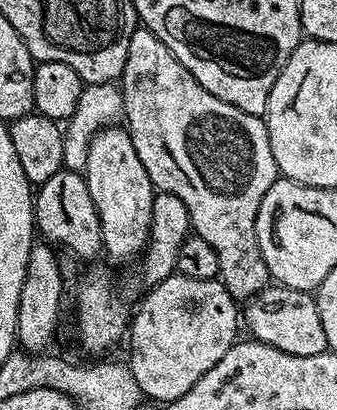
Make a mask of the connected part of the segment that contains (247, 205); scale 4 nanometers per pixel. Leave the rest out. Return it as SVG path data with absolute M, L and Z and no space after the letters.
M145 27L135 28L128 43L120 88L125 128L155 190L176 195L180 203L184 203L190 216L191 230L204 239L212 251L216 251L218 277L222 286L235 299L254 297L272 281L256 243L256 215L268 187L272 187L272 183L280 177L265 120L240 111L240 107L232 107L232 103L200 87L184 63L180 63L180 59L176 59L176 55L172 55L172 51L160 43L156 34Z

